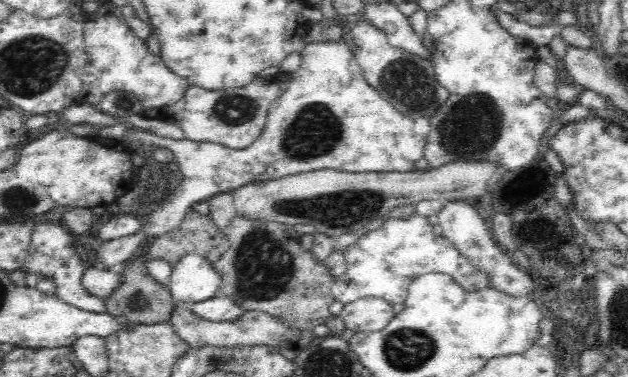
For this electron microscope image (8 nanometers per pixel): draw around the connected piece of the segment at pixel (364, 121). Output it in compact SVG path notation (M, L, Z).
M344 41L342 43L316 42L307 44L301 55L300 67L288 76L289 82L286 91L270 104L263 130L258 139L255 139L248 147L235 150L218 143L194 143L187 139L158 139L158 136L152 137L150 131L134 131L131 126L127 125L122 141L130 151L139 151L148 145L156 145L155 147L164 145L174 152L183 178L179 187L166 199L166 213L149 213L148 221L143 222L140 231L102 243L96 251L98 252L96 259L98 267L112 269L116 265L120 266L126 260L134 259L147 242L176 229L184 214L194 205L208 201L213 195L232 192L247 183L263 182L285 175L318 170L368 174L369 172L407 172L415 169L416 161L424 157L427 138L414 132L414 121L404 119L398 111L394 111L392 106L378 95L377 91L370 89L354 55L352 55L351 48Z

